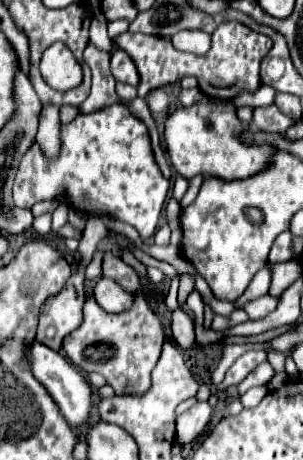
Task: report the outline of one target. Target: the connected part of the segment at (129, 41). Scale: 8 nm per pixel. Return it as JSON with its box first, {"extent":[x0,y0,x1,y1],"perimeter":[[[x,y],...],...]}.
{"extent":[115,21,265,100],"perimeter":[[[223,21],[213,31],[213,45],[207,55],[193,55],[183,53],[171,45],[167,37],[153,37],[143,33],[121,33],[115,39],[115,45],[129,53],[135,61],[141,83],[139,83],[139,97],[145,99],[147,93],[159,89],[163,85],[171,85],[181,81],[183,77],[197,77],[199,87],[205,95],[211,93],[211,98],[229,100],[239,97],[241,93],[255,93],[261,87],[261,49],[265,49],[265,35],[251,31],[247,25],[237,21]]]}

